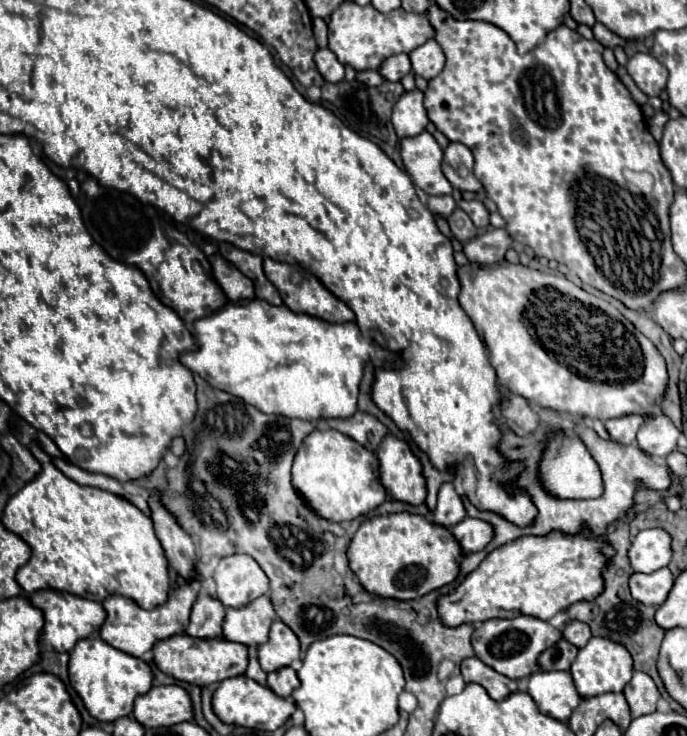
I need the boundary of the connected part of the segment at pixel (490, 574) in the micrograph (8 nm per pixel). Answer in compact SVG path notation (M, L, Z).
M553 531L545 537L519 537L491 551L475 571L471 571L453 593L437 599L437 613L443 625L483 623L495 617L531 615L549 621L555 613L577 601L591 601L603 591L603 567L615 551L591 539L587 531L567 537Z

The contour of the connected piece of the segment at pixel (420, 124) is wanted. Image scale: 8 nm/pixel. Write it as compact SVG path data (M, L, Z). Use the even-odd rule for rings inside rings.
M419 89L407 91L401 95L401 99L393 107L393 129L399 139L415 137L425 131L425 125L429 123L427 111L423 107L423 93Z

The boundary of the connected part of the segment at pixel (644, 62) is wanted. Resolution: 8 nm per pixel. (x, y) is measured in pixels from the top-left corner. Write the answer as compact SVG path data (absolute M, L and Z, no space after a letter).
M635 53L627 61L627 73L649 97L657 97L667 83L667 69L651 53Z

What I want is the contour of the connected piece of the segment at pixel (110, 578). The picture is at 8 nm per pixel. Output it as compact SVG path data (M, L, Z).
M51 461L43 463L41 467L41 473L9 499L1 519L9 531L17 533L31 545L31 559L17 571L17 583L21 585L21 589L25 593L39 589L69 591L91 601L103 601L109 595L123 595L143 609L163 605L171 591L167 569L169 563L155 535L153 521L135 505L119 499L109 491L83 487L71 481Z

